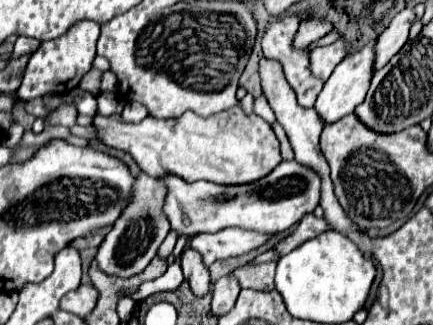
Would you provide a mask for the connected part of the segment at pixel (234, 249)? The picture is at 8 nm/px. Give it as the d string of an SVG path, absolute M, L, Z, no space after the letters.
M228 228L214 234L198 232L188 238L188 246L196 250L202 256L204 266L210 268L212 262L246 254L252 248L258 248L260 244L264 244L268 238L270 234L258 234L242 228Z

